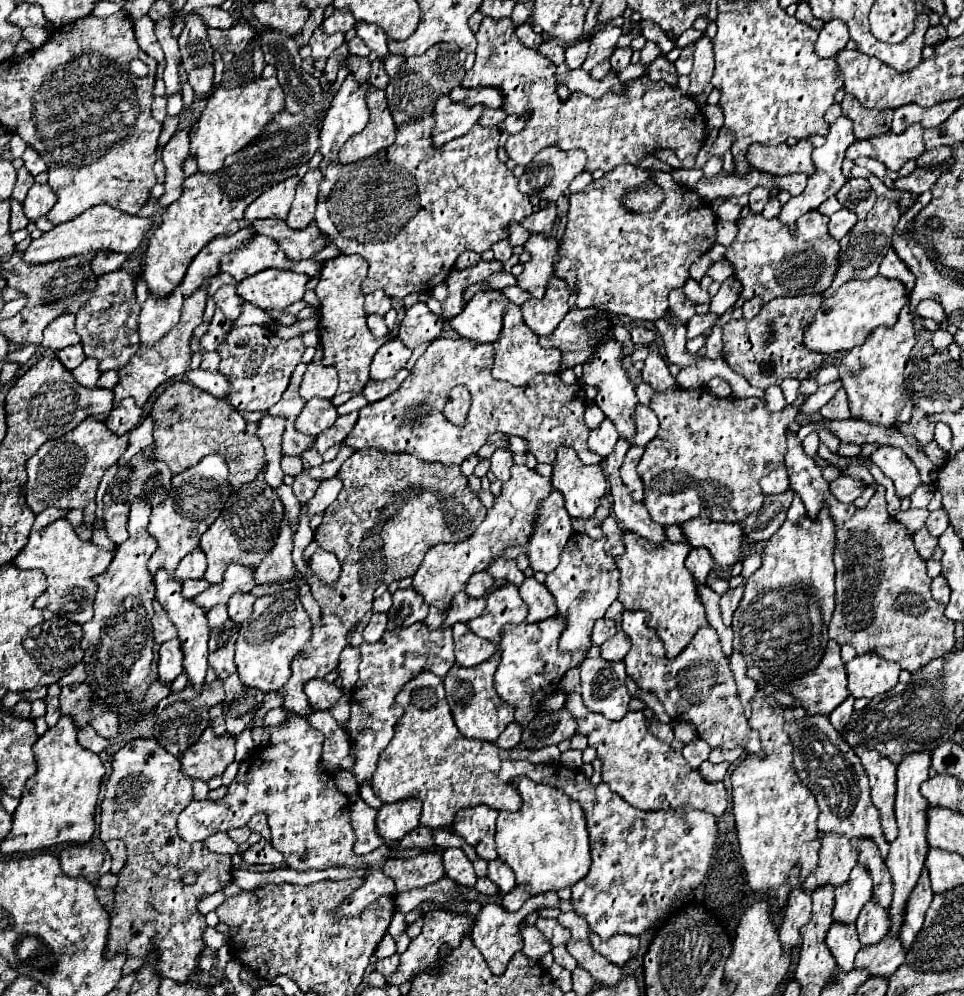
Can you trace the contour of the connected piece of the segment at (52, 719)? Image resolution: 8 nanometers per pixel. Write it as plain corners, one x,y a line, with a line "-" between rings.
51,698
51,700
47,702
47,714
45,714
45,720
47,720
49,728
57,724
59,716
61,716
61,710
59,710
59,700
57,700
57,698

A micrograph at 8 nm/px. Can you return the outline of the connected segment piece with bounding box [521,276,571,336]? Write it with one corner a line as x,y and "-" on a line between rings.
551,276
545,296
541,300
531,298
521,306
527,326
537,336
551,334
559,326
559,322
565,318
565,314
569,312
569,306
567,306
569,296
571,296
569,286
565,286
561,278

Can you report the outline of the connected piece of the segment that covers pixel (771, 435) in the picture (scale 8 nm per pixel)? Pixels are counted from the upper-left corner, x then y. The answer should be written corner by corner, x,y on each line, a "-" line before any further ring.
671,386
665,392
655,392
649,406
659,418
659,432
645,446
645,454
637,466
639,476
645,482
643,504
651,518
661,526
683,524
697,516
711,518
715,522
743,522
751,512
757,512
765,498
759,480
783,464
787,452
785,434
805,400
807,396
799,396
795,404
785,410
771,412
759,398
717,398
709,394
707,388
683,390
679,386

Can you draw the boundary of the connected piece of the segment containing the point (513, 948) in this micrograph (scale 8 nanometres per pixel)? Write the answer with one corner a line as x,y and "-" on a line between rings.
485,904
483,910
481,910
481,914
475,918
475,924
471,928
471,938
473,938
475,946
479,948
479,952
483,954
489,970
495,976
503,974
505,968
507,968
507,964
509,964
509,960
513,958
513,954
523,948
523,938
521,938
521,932
519,932
519,924
533,910
535,910
535,904
533,906
525,904
521,910
509,914
509,912
503,910
501,904

